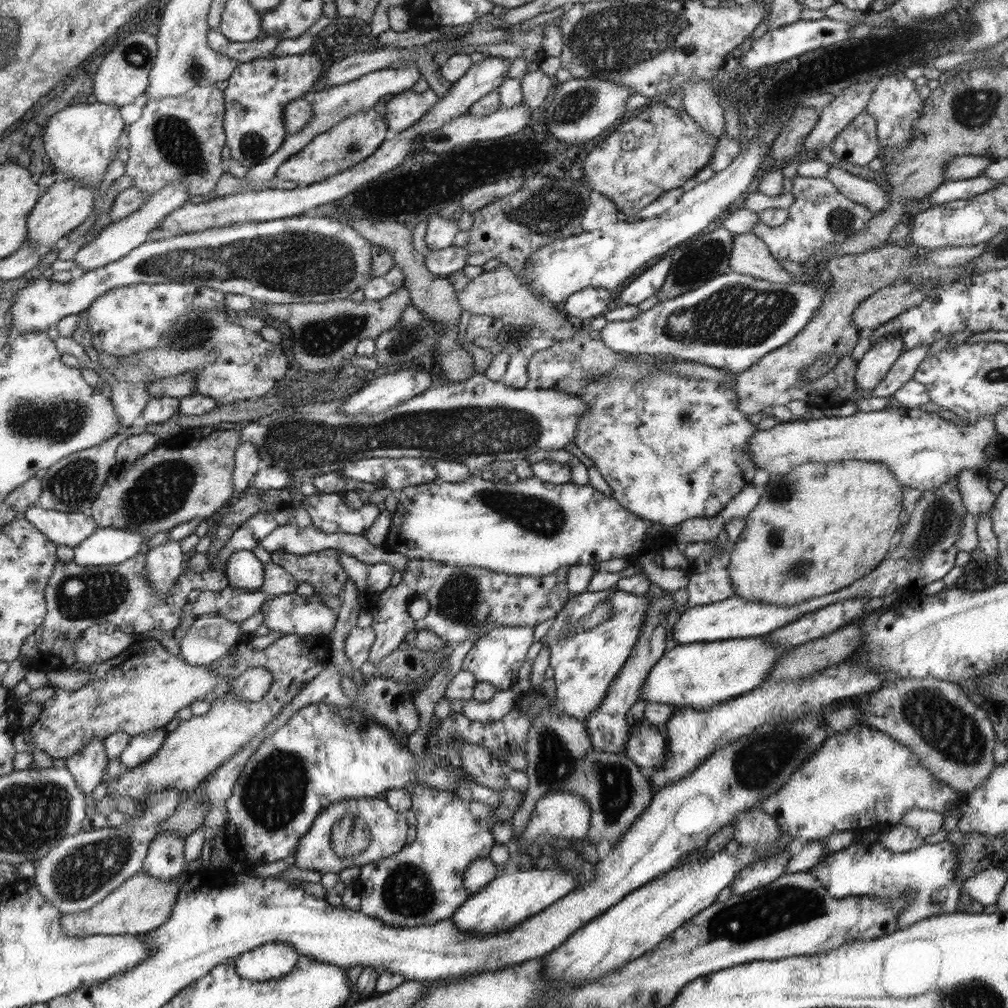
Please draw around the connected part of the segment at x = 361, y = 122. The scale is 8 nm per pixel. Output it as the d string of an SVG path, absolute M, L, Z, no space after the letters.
M374 108L350 115L330 131L316 136L300 152L290 156L277 168L276 176L283 181L294 180L300 185L311 185L343 173L372 156L382 146L388 130L386 124Z

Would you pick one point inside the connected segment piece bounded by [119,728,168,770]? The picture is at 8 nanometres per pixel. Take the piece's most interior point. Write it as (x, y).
(142, 747)

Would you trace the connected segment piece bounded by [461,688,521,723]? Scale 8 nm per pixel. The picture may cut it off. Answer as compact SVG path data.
M512 688L498 690L497 693L488 701L480 702L472 697L465 700L461 708L461 713L466 718L473 721L491 723L502 720L511 712L521 696L512 691Z

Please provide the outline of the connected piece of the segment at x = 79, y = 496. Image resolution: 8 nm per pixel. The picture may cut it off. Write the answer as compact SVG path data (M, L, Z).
M130 425L107 440L103 444L93 446L86 450L80 450L70 457L63 458L55 465L48 468L48 472L42 477L42 492L38 505L46 510L58 512L91 514L91 504L96 500L98 492L104 486L111 471L118 466L115 454L119 444L124 442L129 435L136 434L138 425Z

